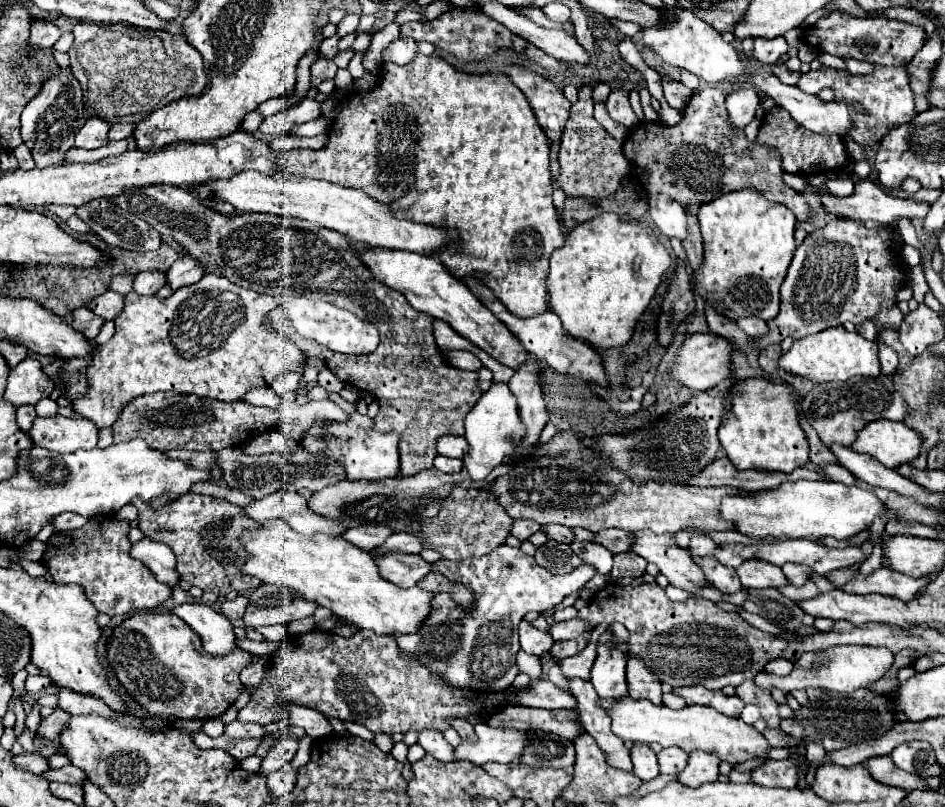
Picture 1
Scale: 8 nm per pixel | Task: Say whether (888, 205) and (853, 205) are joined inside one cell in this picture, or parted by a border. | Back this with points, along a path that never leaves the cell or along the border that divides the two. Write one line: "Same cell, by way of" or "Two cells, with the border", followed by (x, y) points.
Same cell, by way of (870, 203)

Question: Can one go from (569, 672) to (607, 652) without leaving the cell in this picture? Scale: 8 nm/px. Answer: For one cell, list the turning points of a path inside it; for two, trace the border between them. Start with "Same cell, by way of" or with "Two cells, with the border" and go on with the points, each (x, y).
Two cells, with the border (589, 681), (589, 679), (591, 678), (592, 666), (596, 661), (598, 638), (602, 634), (604, 634), (604, 632), (608, 631)

